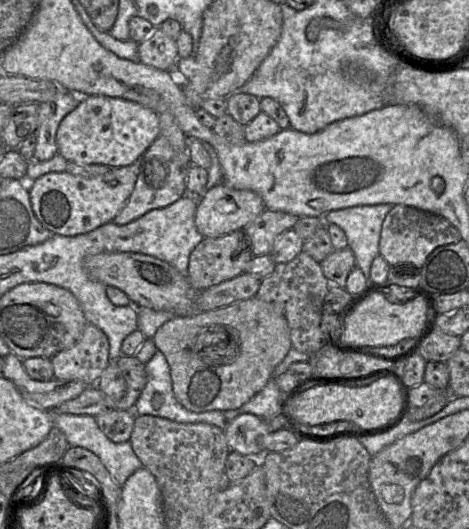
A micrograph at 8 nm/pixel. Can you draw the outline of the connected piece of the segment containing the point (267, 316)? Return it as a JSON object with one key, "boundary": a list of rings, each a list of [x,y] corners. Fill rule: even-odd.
{"boundary":[[[255,296],[202,313],[174,316],[159,327],[152,339],[169,364],[174,396],[186,409],[196,413],[240,408],[263,389],[292,347],[281,306]],[[222,326],[239,332],[240,354],[231,364],[209,364],[225,353],[219,343],[226,342],[221,334]]]}

